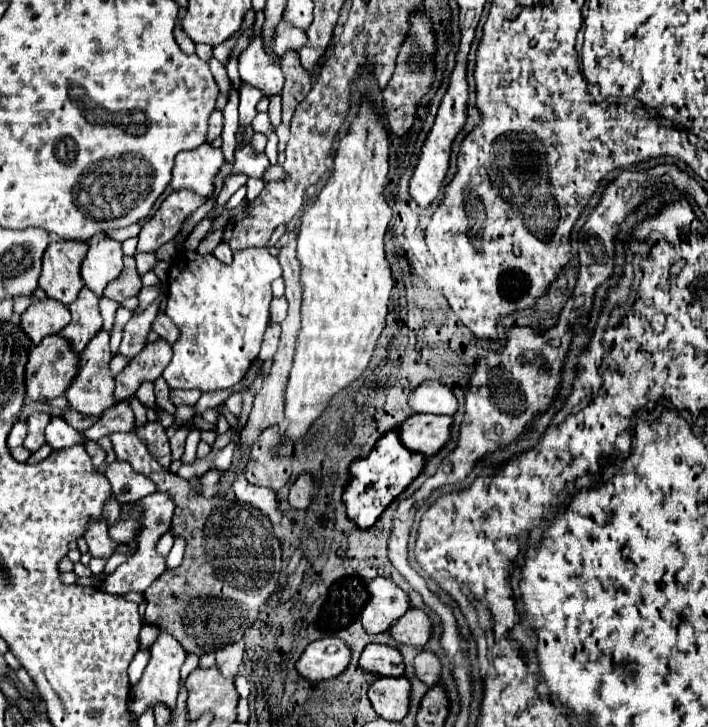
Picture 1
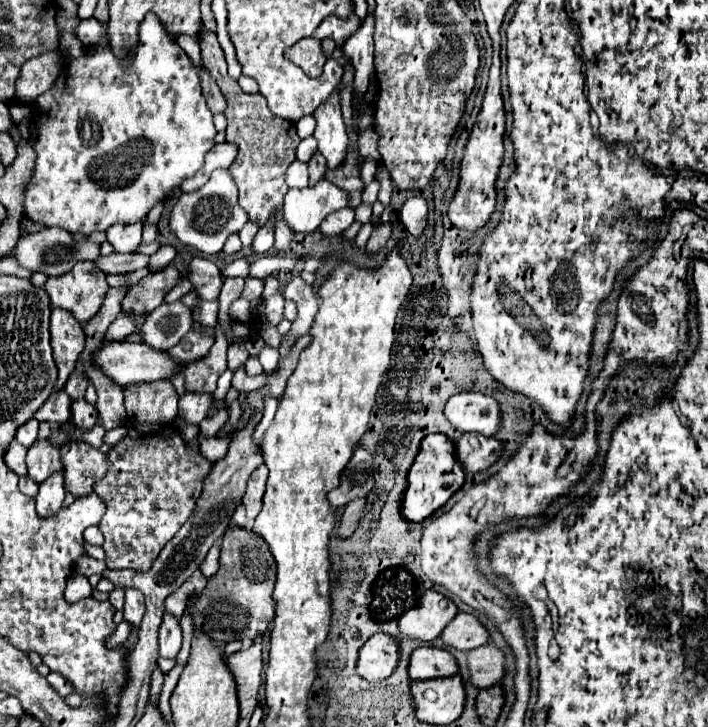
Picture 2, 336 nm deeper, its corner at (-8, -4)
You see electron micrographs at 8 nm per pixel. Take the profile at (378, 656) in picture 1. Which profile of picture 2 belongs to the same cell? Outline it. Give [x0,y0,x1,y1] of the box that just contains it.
[408,646,458,680]

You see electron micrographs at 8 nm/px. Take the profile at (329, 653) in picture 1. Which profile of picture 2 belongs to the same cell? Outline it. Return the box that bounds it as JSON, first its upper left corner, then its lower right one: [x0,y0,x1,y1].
[356,634,398,682]

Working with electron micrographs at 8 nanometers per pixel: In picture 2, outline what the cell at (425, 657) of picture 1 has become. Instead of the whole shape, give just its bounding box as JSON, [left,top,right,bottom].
[466,642,504,688]

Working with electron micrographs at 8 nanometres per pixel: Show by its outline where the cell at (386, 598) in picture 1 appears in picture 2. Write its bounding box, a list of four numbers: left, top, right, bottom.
[398,590,458,640]

